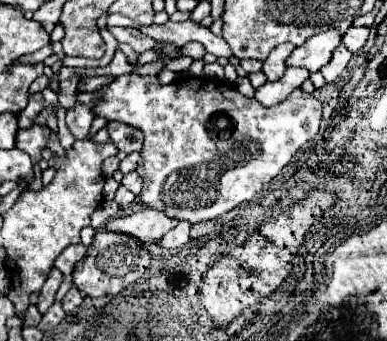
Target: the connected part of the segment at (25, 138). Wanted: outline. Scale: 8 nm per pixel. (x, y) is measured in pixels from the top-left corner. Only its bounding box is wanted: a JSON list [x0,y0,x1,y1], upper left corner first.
[17,125,51,163]

